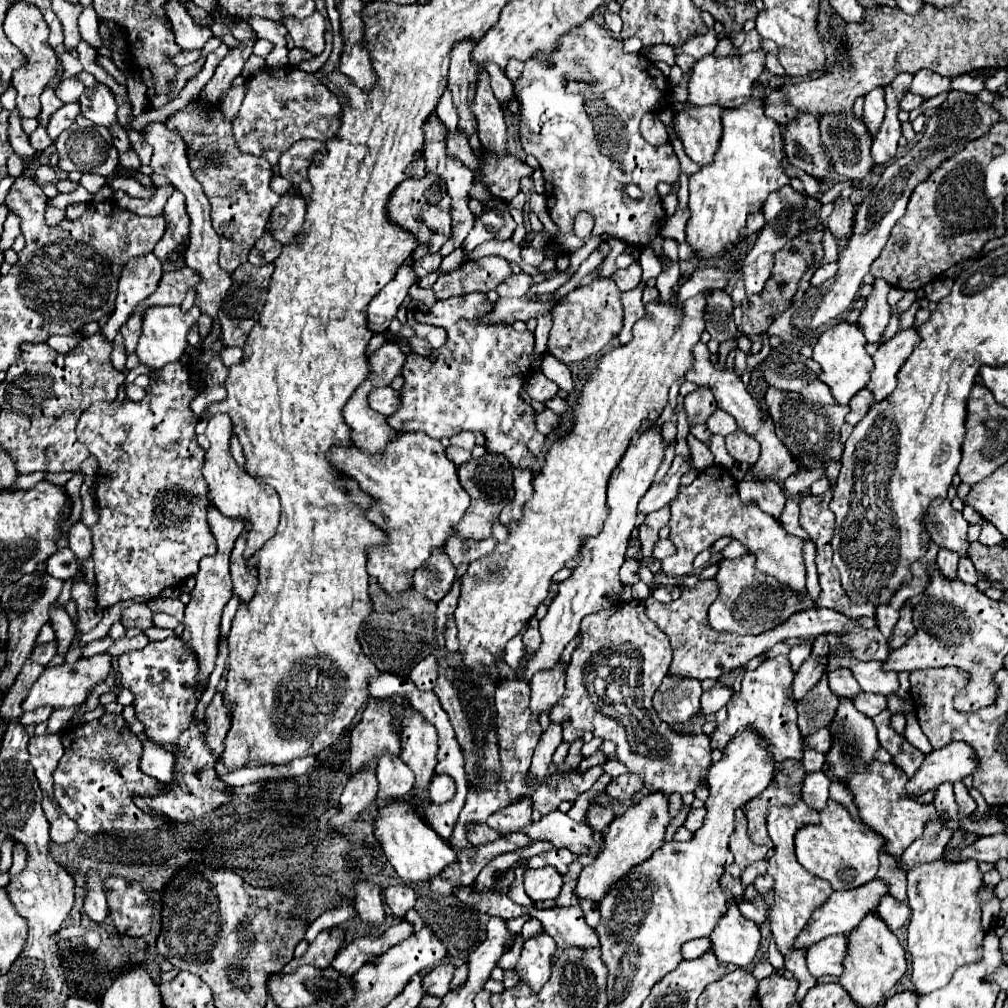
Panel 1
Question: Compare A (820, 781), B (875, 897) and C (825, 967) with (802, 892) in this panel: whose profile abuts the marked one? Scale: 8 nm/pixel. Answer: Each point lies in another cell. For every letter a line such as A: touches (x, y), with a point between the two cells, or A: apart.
A: touches (809, 805)
B: touches (808, 922)
C: touches (807, 965)

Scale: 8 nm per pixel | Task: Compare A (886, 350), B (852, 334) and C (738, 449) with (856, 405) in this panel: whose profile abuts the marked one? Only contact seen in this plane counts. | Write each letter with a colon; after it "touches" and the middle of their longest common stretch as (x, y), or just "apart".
A: touches (871, 392)
B: touches (855, 394)
C: apart

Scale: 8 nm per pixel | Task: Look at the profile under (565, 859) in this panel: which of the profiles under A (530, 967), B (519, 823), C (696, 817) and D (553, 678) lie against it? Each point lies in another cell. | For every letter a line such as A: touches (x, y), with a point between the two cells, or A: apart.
A: apart
B: apart
C: apart
D: apart

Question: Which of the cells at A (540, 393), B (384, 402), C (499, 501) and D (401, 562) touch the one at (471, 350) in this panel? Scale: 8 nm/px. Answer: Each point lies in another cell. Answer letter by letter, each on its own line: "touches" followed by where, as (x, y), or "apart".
A: touches (526, 376)
B: touches (399, 405)
C: touches (502, 455)
D: touches (422, 433)

